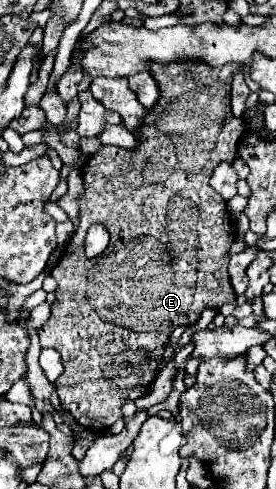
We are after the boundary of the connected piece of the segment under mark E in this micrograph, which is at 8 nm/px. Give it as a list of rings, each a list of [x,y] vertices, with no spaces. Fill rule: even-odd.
[[[177,61],[175,65],[155,65],[155,69],[151,69],[151,75],[155,77],[155,81],[159,81],[159,89],[161,89],[161,101],[149,109],[147,117],[145,117],[145,123],[143,123],[143,129],[141,129],[141,135],[137,135],[139,139],[139,149],[137,151],[127,151],[127,149],[121,149],[121,147],[109,147],[109,145],[103,145],[95,155],[87,157],[87,163],[81,167],[81,175],[83,175],[83,197],[79,201],[79,229],[77,229],[77,235],[73,235],[73,239],[69,241],[69,245],[65,247],[63,251],[63,257],[59,259],[59,263],[53,267],[51,275],[53,279],[59,283],[57,285],[57,299],[51,307],[51,317],[49,321],[39,329],[39,339],[41,339],[41,347],[53,347],[55,351],[59,351],[63,363],[65,363],[65,373],[57,379],[57,393],[59,393],[59,399],[63,403],[63,407],[75,417],[75,421],[85,427],[85,429],[91,429],[91,431],[97,431],[97,433],[103,433],[107,431],[117,419],[123,419],[123,413],[121,413],[121,407],[125,401],[135,401],[139,397],[145,397],[149,391],[151,391],[151,385],[155,381],[155,375],[157,375],[157,363],[163,359],[163,351],[169,343],[169,337],[177,327],[187,327],[191,323],[195,323],[199,317],[201,317],[201,311],[205,307],[215,307],[219,309],[223,303],[231,303],[235,301],[235,291],[231,287],[231,281],[229,281],[229,271],[227,271],[227,263],[229,263],[229,249],[235,241],[235,229],[233,229],[233,221],[231,221],[231,215],[227,213],[227,205],[223,201],[223,197],[219,197],[219,193],[215,193],[211,187],[209,187],[209,179],[211,179],[211,173],[215,169],[215,165],[219,165],[219,161],[233,161],[235,155],[237,155],[237,145],[239,141],[243,139],[243,135],[247,133],[247,127],[243,123],[243,119],[235,119],[233,113],[231,113],[231,99],[229,99],[229,93],[231,93],[231,75],[235,73],[235,65],[223,65],[219,69],[209,69],[209,65],[191,65],[191,61]],[[93,223],[103,223],[109,233],[111,233],[111,243],[109,247],[89,259],[83,251],[83,239],[85,239],[85,233],[89,229],[89,225]]]

